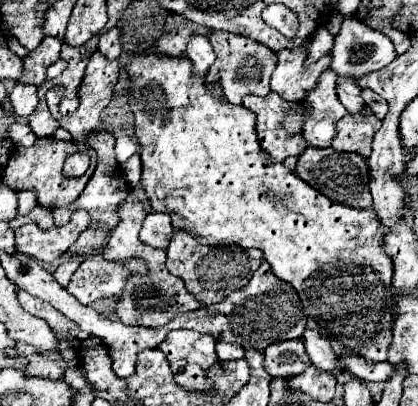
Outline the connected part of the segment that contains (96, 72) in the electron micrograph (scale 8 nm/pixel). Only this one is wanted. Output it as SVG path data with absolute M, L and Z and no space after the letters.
M94 52L94 54L90 56L90 62L88 62L88 68L86 68L84 80L82 80L82 84L78 86L78 100L80 100L80 104L78 104L76 112L72 112L72 114L68 114L68 116L58 116L58 114L54 114L54 118L56 118L58 124L60 124L60 128L68 130L68 132L72 134L72 140L74 140L74 142L84 142L90 134L94 134L94 132L100 130L100 124L102 124L100 114L102 114L102 110L108 106L108 102L110 102L114 84L116 84L116 80L118 80L118 72L120 72L120 62L118 62L118 60L116 60L116 62L106 62L106 58L104 58L100 52Z

